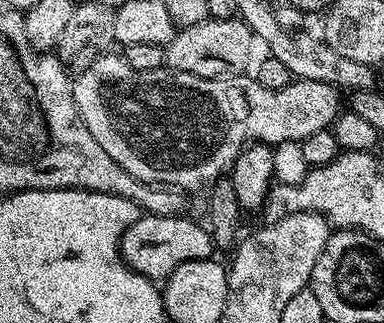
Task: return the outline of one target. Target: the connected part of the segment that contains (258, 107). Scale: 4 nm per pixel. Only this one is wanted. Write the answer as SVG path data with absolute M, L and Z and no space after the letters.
M122 55L99 56L91 60L74 77L71 85L77 110L89 126L89 134L97 138L101 150L117 162L133 178L156 186L170 186L180 190L206 189L224 175L243 153L249 142L256 144L284 144L301 142L309 134L330 129L340 114L340 89L325 82L295 80L274 92L265 90L247 74L225 76L218 80L197 78L193 74L172 72L166 67L134 72Z

